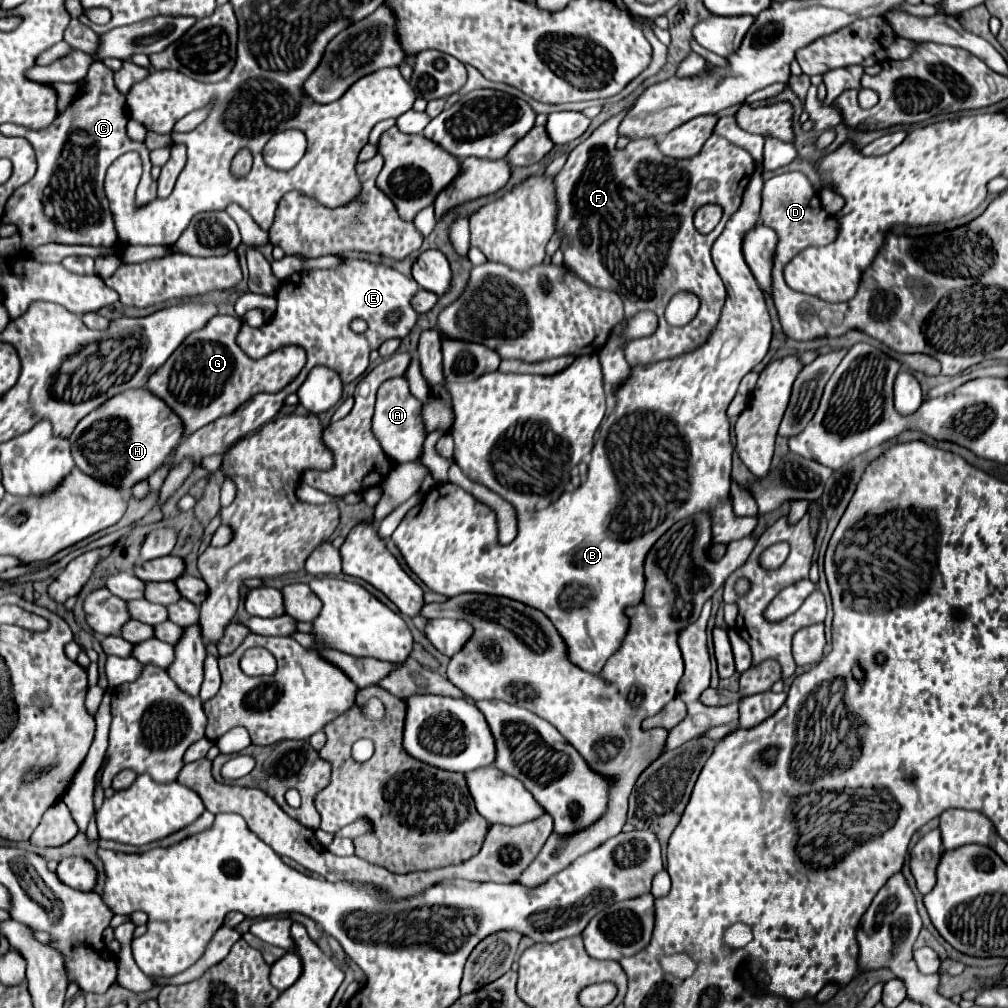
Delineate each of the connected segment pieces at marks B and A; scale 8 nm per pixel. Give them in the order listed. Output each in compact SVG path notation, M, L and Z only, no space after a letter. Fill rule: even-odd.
M756 170L744 192L740 208L726 222L726 228L712 246L712 262L728 292L716 328L702 346L688 354L656 364L634 366L628 378L614 392L614 410L602 424L600 440L596 440L596 444L594 434L606 412L602 368L596 354L578 356L572 366L554 376L505 374L496 370L480 376L476 382L444 384L452 396L452 408L456 414L450 430L456 444L454 462L458 462L470 480L490 488L514 504L518 536L508 545L498 544L496 516L486 504L478 502L472 494L454 484L436 484L432 492L428 492L426 498L404 516L402 526L392 534L392 542L398 546L408 568L432 592L444 596L482 592L506 596L538 608L552 620L552 624L556 624L558 634L564 638L568 660L590 674L600 674L606 660L620 648L626 636L628 618L624 610L642 602L644 558L652 544L674 522L702 510L712 510L716 512L712 528L716 544L730 544L732 540L746 538L754 532L758 518L738 518L728 502L734 446L730 444L726 408L736 396L740 380L762 362L772 340L772 322L764 294L754 282L754 276L742 256L742 238L760 220L762 184L762 174ZM590 450L592 460L588 464L586 482L580 484L578 490L564 492L570 482L570 470L582 460L582 456L590 454ZM520 470L524 470L524 490L520 488Z
M404 376L390 378L380 386L372 430L374 430L374 436L380 442L382 450L390 458L394 458L394 462L418 462L418 454L420 454L422 442L426 438L424 422L420 420L420 408L422 408L422 404L418 398L412 398L408 380Z

